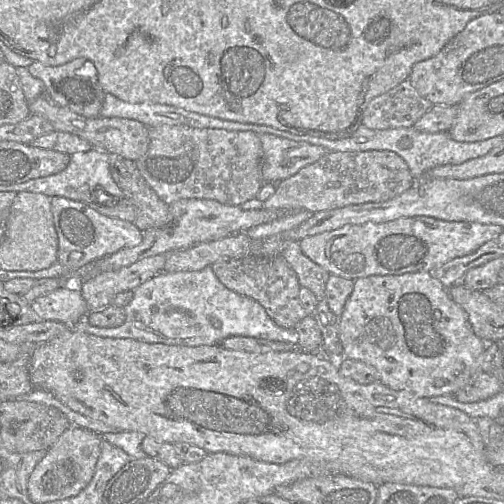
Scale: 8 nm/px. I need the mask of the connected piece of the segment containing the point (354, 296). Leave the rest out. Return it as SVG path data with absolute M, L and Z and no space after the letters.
M410 272L410 273L405 273L401 275L372 275L372 276L362 277L362 278L358 278L354 280L353 291L345 303L341 316L338 317L338 328L339 328L339 339L342 346L342 357L350 358L353 360L359 360L373 366L377 370L378 381L380 381L387 387L393 390L406 390L424 398L431 398L431 397L440 396L440 395L452 396L457 391L459 391L464 386L466 386L468 382L470 381L471 376L474 373L474 364L477 362L478 358L484 352L487 345L487 343L484 340L480 339L479 337L475 335L472 329L472 326L469 322L468 314L450 297L447 289L442 285L442 283L438 281L436 278L434 278L428 272Z

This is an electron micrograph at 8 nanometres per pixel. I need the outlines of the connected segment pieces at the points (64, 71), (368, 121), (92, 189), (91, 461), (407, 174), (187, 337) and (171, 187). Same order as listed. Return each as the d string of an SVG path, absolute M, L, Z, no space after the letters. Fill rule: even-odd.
M75 58L59 66L33 61L28 70L32 76L44 83L45 94L52 103L85 117L100 116L105 92L98 83L97 68L92 61L86 58Z
M406 79L373 98L363 111L361 124L371 130L413 127L432 106Z
M92 148L86 152L77 152L70 156L68 166L61 172L46 177L32 179L23 183L13 184L9 192L42 193L48 197L65 197L83 203L95 202L92 197L111 196L124 198L126 195L112 178L109 167L109 153Z
M70 425L47 450L28 480L28 495L34 503L44 503L76 496L91 481L102 445L101 434Z
M392 151L327 152L296 174L281 180L274 194L263 202L262 208L315 213L348 205L384 202L400 195L414 184L409 167Z
M207 266L199 271L160 272L134 289L133 294L133 299L124 307L126 319L122 325L112 328L95 327L90 325L86 319L82 319L69 327L75 331L85 332L104 338L135 339L147 343L162 343L191 347L200 345L220 345L225 338L231 336L255 337L271 341L289 342L295 345L297 345L299 340L299 336L295 329L287 329L278 326L267 314L265 308L257 301L226 288L217 279L211 266ZM212 318L216 318L220 321L219 327L214 327L212 325Z
M160 125L148 130L148 150L135 165L145 182L167 205L181 199L200 198L240 206L256 198L264 184L262 145L253 131L187 125Z

